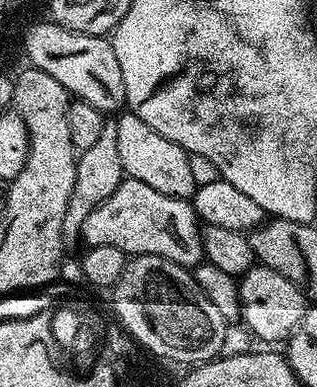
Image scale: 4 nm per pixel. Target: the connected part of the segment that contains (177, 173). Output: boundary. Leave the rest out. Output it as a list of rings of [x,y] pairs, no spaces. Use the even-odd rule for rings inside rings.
[[[123,112],[117,123],[116,143],[120,150],[122,172],[126,177],[140,179],[140,183],[148,183],[148,187],[156,187],[156,191],[164,195],[193,198],[196,184],[189,163],[190,154],[185,149],[148,127],[148,123],[140,120],[135,113]]]

